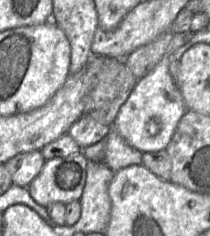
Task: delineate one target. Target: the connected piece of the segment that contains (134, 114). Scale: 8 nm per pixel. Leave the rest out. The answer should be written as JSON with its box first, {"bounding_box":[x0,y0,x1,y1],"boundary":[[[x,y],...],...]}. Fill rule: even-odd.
{"bounding_box":[112,53,188,153],"boundary":[[[166,53],[150,73],[138,79],[112,124],[128,145],[142,153],[165,150],[180,119],[188,111],[179,88],[169,73],[169,56]]]}

